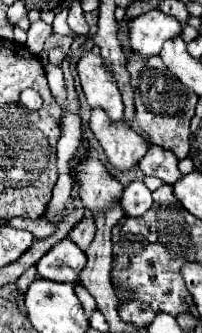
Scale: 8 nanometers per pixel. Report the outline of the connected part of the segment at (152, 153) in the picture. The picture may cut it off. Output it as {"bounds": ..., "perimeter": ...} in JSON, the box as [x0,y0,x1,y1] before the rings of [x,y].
{"bounds":[139,145,181,185],"perimeter":[[[151,145],[147,155],[143,157],[139,169],[145,175],[159,177],[165,183],[173,185],[181,177],[181,171],[179,171],[177,163],[179,163],[179,159],[175,157],[175,153],[171,149],[161,149],[161,145]]]}

